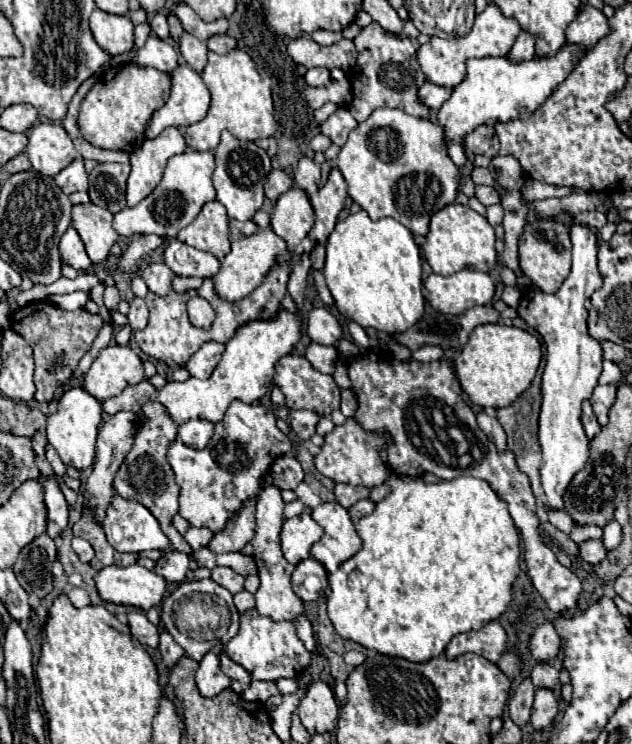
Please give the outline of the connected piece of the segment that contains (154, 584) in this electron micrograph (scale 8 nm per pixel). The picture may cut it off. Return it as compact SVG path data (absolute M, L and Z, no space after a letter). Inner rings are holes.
M132 564L128 568L108 566L98 572L96 586L102 600L136 606L144 612L160 604L166 592L166 580L140 564Z

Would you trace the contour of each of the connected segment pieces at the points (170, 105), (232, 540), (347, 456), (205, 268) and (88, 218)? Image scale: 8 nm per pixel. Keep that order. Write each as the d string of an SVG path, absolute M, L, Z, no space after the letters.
M178 66L172 74L172 90L168 100L158 108L146 128L146 138L158 136L168 126L190 126L200 122L210 106L210 92L198 72L190 66Z
M248 498L242 504L242 508L236 512L236 518L228 520L224 530L214 534L212 544L208 544L208 548L212 548L214 552L242 550L244 544L248 544L254 538L254 528L256 528L254 506L256 506L256 498Z
M346 418L342 426L334 426L334 430L324 436L320 454L314 456L314 466L320 474L324 474L334 482L374 488L384 484L384 480L388 478L388 468L380 458L380 452L386 448L388 448L388 440L384 434L368 432L356 422L356 418Z
M168 240L164 244L162 260L176 276L184 278L212 278L220 268L220 260L216 256L196 250L180 240Z
M80 204L72 208L72 226L78 230L92 264L104 264L118 240L118 232L112 228L112 214L96 204Z

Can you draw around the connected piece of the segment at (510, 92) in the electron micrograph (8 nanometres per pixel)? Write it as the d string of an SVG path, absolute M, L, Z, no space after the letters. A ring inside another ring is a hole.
M566 44L554 58L534 58L520 64L512 64L508 58L472 58L466 62L466 78L454 86L452 96L440 106L436 120L444 128L446 142L462 144L464 136L480 124L494 126L496 122L508 122L514 118L528 118L544 100L556 90L556 86L576 66L576 60L584 52L578 46Z

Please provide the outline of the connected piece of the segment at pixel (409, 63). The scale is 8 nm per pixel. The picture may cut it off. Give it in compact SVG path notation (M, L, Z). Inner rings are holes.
M372 22L354 38L358 60L352 68L352 94L354 100L350 102L350 112L358 122L364 122L376 108L400 108L410 116L428 118L430 110L420 104L418 88L426 82L420 66L416 64L416 38L396 38L390 36L380 24Z

